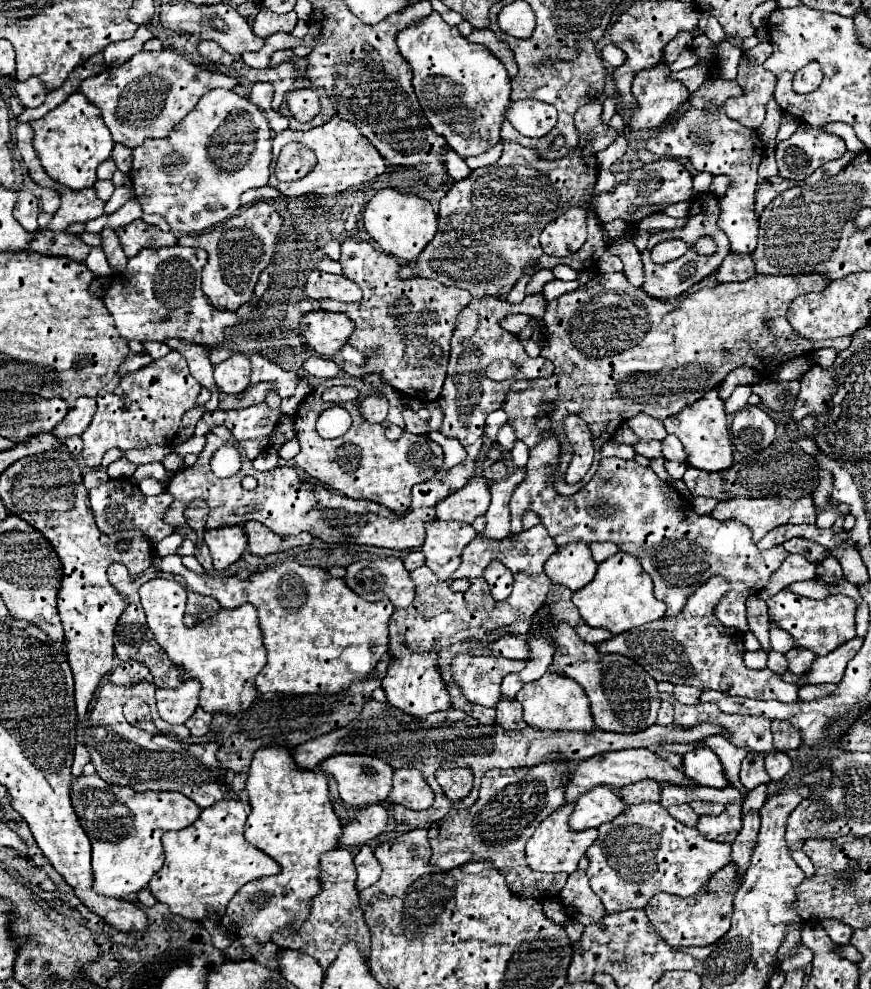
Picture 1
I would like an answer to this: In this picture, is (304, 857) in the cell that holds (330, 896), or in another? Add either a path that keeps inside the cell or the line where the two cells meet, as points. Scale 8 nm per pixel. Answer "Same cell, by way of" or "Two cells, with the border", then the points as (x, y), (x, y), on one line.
Two cells, with the border (288, 931), (296, 933), (308, 919), (312, 900), (322, 891), (322, 881), (320, 880), (322, 856), (340, 846)

